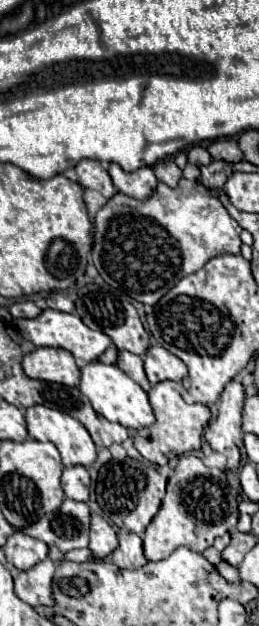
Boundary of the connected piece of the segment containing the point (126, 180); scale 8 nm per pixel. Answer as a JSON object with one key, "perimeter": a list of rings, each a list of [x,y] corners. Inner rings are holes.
{"perimeter":[[[110,163],[108,173],[110,173],[116,189],[134,199],[148,199],[154,193],[156,183],[158,183],[150,167],[140,167],[132,173],[126,173],[120,165]]]}

